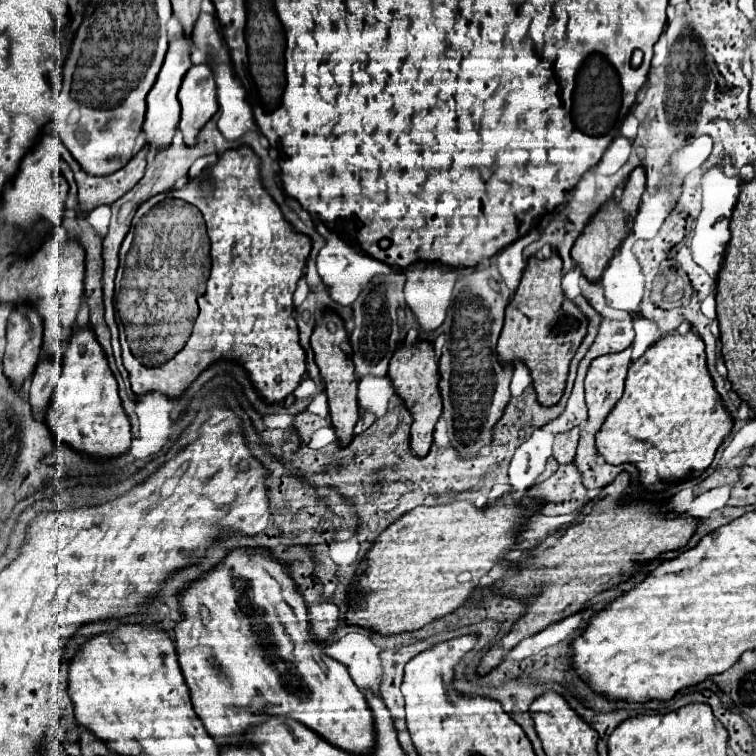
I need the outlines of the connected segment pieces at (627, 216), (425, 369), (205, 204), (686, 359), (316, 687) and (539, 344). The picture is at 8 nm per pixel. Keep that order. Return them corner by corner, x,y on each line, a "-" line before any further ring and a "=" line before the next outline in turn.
638,167
630,173
626,185
624,185
624,195
622,195
622,201
616,203
616,201
608,201
594,217
592,221
586,225
584,233
578,237
574,249
572,249
572,259
576,263
576,267
582,271
582,275
588,279
588,281
600,281
602,277
602,271
606,269
606,265
610,263
610,259
614,257
614,251
620,247
620,243
630,235
630,229
632,229
632,223
634,223
634,217
638,213
638,205
640,205
640,197
644,193
644,187
646,187
646,175
644,175
644,169
=
418,341
412,347
402,343
390,361
388,377
394,385
394,393
404,401
406,409
410,411
410,415
414,419
412,427
410,427
410,449
416,457
424,457
430,451
434,425
442,413
442,399
440,399
440,389
438,389
438,365
434,359
434,347
428,341
=
250,147
230,149
220,155
216,167
210,171
210,185
204,183
200,189
200,183
190,181
182,189
174,189
164,193
170,199
186,199
186,203
194,203
206,219
206,227
210,231
210,243
212,243
212,275
208,279
206,295
200,297
200,315
194,323
194,331
186,343
186,347
176,353
174,359
160,367
144,367
128,349
126,335
120,333
120,345
122,345
122,359
124,367
130,373
130,385
136,397
142,397
146,393
162,393
170,399
182,397
182,393
196,381
196,377
208,369
212,363
220,359
236,361
240,363
260,397
266,405
282,403
288,395
296,391
300,385
304,373
306,373
306,355
304,349
298,343
298,327
294,319
294,305
292,305
292,293
296,291
298,279
304,273
308,255
310,255
310,239
306,235
296,233
290,223
284,221
278,205
274,199
266,193
260,181
260,159
=
690,331
688,335
670,333
650,347
638,361
628,369
626,389
614,411
606,417
606,423
596,435
596,449
610,465
632,463
638,469
638,483
648,493
660,493
668,489
668,483
700,477
714,461
716,449
732,431
730,413
724,409
720,395
712,385
712,377
706,369
706,355
702,339
=
236,549
236,551
232,551
224,559
222,565
218,565
214,571
206,573
202,579
190,583
190,587
180,595
180,609
184,611
184,619
174,629
176,643
178,643
178,661
180,661
184,679
190,687
190,693
192,693
194,711
200,717
200,721
204,723
210,737
218,745
242,743
242,735
244,735
246,727
254,727
254,723
264,723
270,715
286,715
286,717
298,719
298,723
306,723
306,727
310,727
312,731
318,731
318,735
322,735
322,739
326,739
328,743
334,743
334,747
338,747
346,753
370,755
370,751
374,751
374,715
370,715
370,707
366,707
366,699
364,699
362,691
358,691
358,687
350,679
348,669
342,667
342,663
324,655
322,643
316,643
312,639
310,623
308,623
308,609
306,609
306,603
304,603
296,583
286,573
286,567
282,563
270,559
264,549
256,549
256,551
254,549
=
552,255
546,261
534,257
528,259
520,287
506,307
504,329
498,339
498,361
502,365
514,365
516,361
524,363
532,375
538,403
544,407
556,405
564,395
568,363
574,357
580,341
586,337
588,327
588,319
576,305
572,305
574,309
564,307
566,297
562,295
560,281
562,261
558,255

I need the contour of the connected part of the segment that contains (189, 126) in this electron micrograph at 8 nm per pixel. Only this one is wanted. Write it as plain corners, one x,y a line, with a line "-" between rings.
194,65
178,91
178,99
182,105
180,131
184,135
184,143
188,147
196,145
196,137
200,129
214,117
218,111
216,99
216,83
208,65

